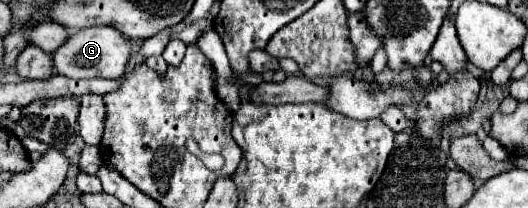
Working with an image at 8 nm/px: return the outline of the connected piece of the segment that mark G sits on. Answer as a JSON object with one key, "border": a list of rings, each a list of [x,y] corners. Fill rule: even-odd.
{"border":[[[91,26],[69,36],[53,54],[53,72],[67,78],[119,78],[131,56],[129,42],[109,26]]]}

